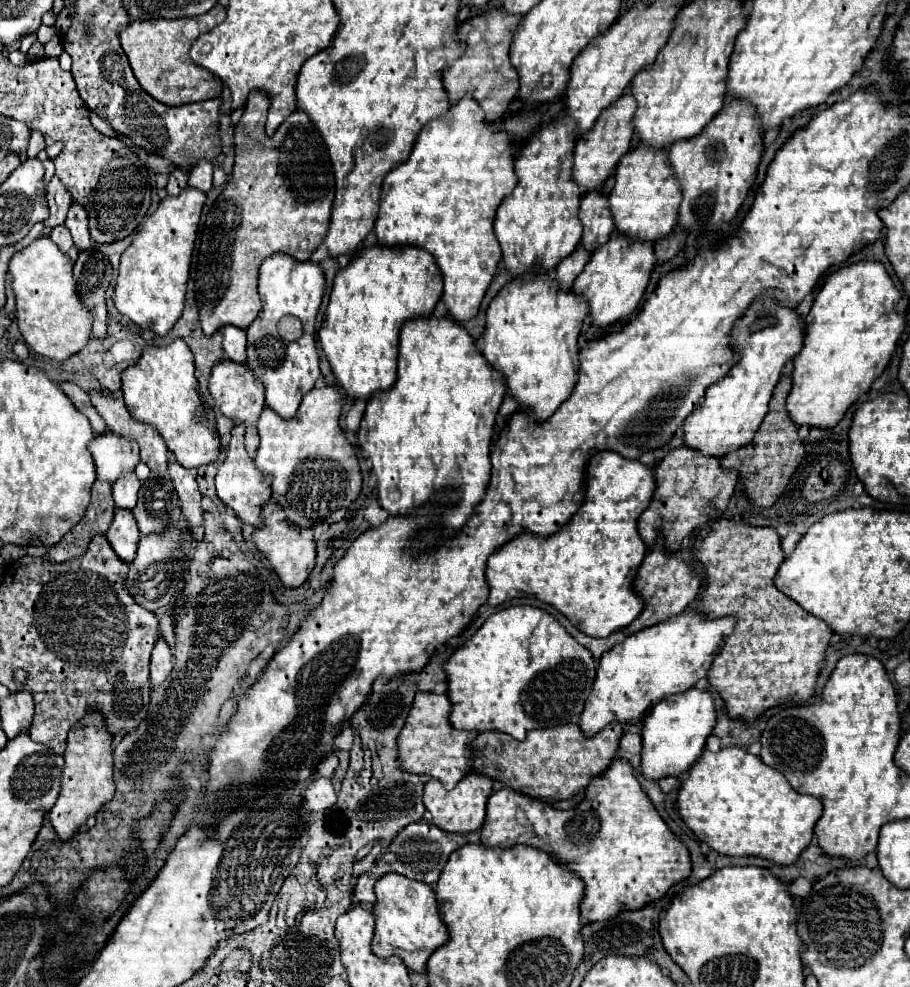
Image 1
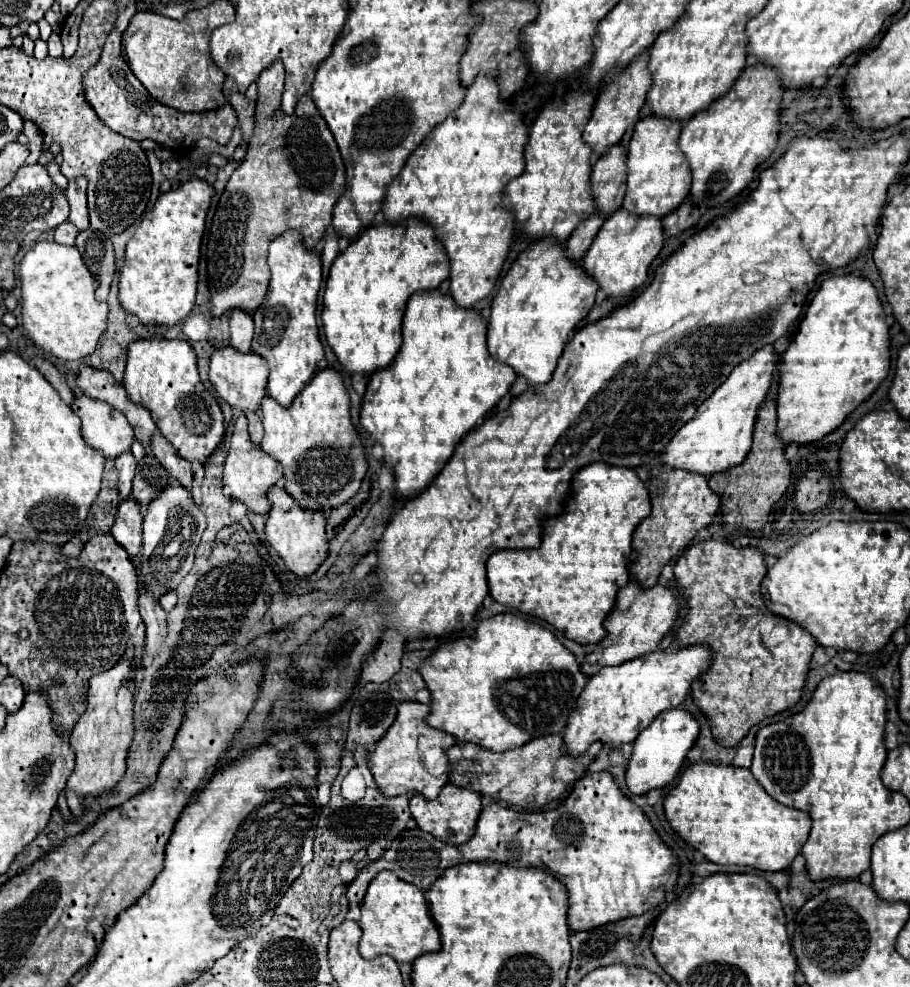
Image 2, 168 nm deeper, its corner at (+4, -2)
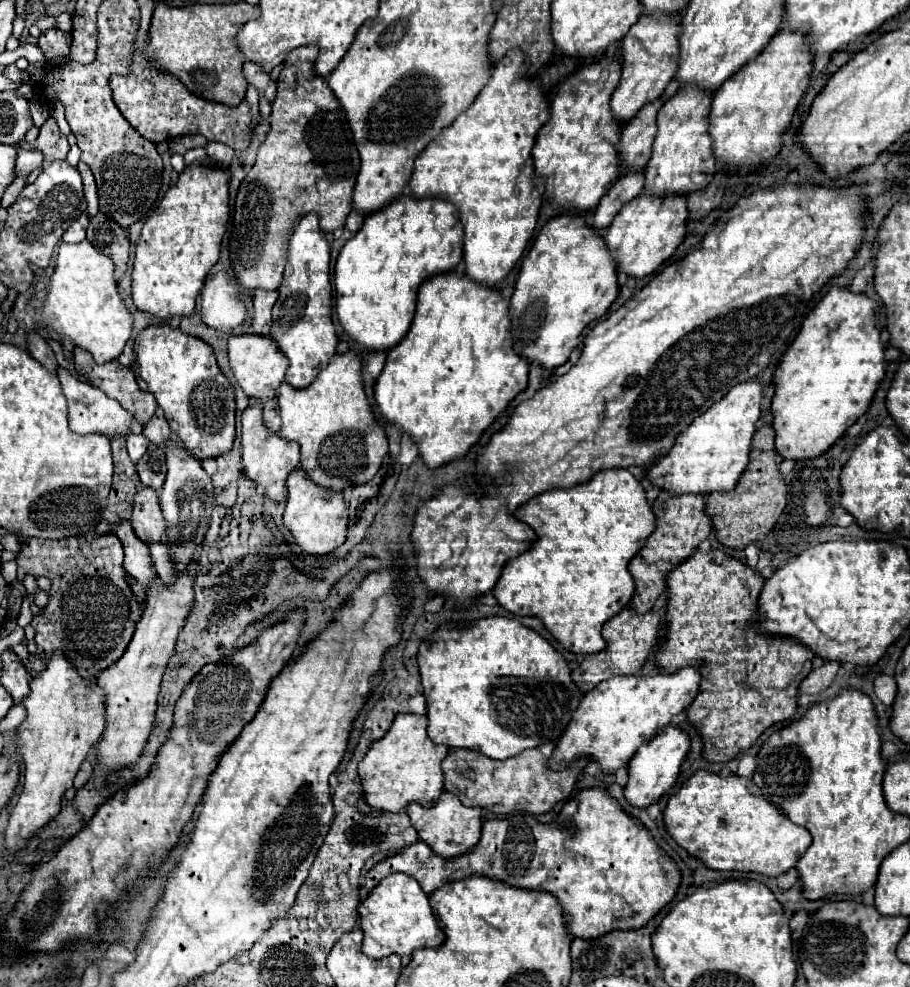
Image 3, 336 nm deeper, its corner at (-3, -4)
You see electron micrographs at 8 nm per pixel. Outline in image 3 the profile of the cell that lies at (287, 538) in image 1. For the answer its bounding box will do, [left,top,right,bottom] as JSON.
[283,467,347,557]

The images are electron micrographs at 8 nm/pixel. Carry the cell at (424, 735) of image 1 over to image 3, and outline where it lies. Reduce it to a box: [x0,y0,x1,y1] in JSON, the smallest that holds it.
[359,713,447,813]

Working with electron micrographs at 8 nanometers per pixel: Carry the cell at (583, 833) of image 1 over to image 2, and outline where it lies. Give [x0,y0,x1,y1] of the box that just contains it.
[346,771,678,931]

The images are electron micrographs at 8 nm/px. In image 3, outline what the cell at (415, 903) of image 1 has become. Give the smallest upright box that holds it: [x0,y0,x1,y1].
[359,873,445,959]

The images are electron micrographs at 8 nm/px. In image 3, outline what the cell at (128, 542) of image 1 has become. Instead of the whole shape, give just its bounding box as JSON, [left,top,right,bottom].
[131,489,165,543]

